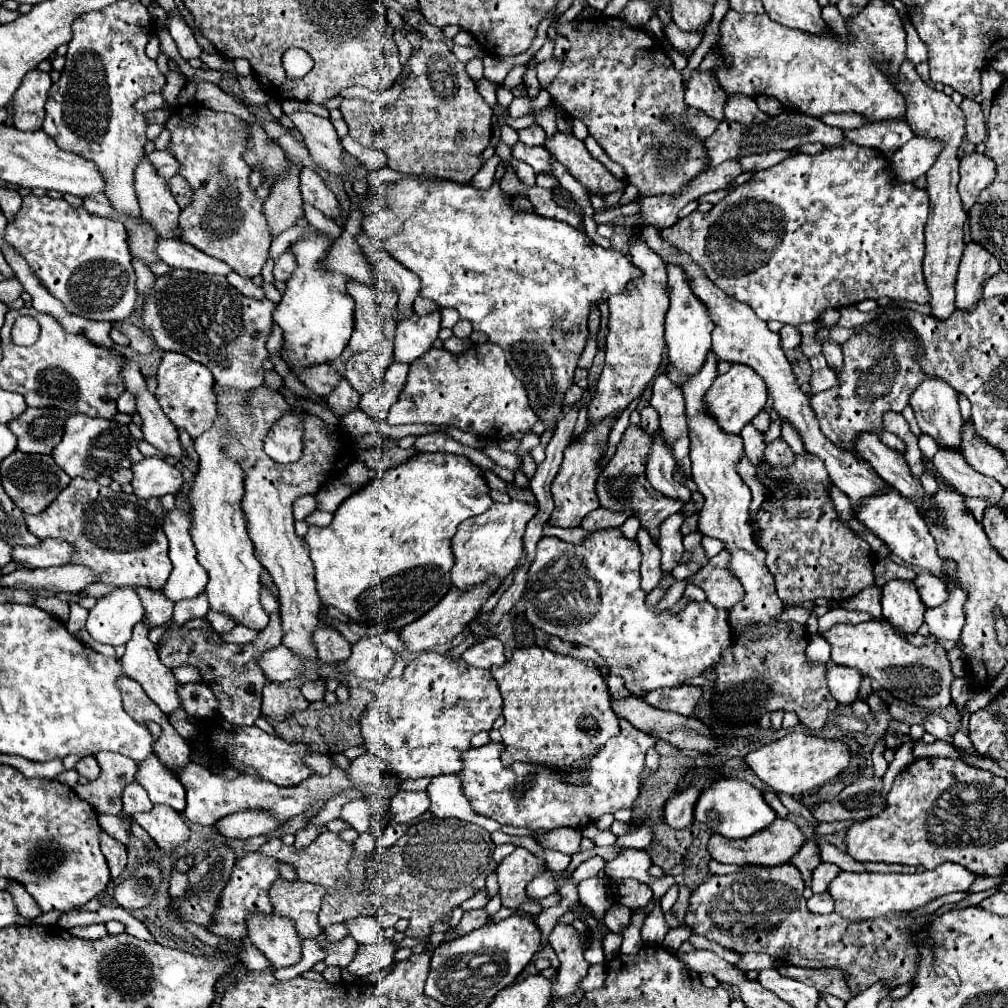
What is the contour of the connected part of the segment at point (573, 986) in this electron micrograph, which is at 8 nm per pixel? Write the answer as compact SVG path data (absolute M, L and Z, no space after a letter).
M556 925L548 943L554 947L560 961L556 983L552 985L552 1001L558 1001L570 997L580 987L580 981L587 975L590 965L580 949L578 931L572 925Z

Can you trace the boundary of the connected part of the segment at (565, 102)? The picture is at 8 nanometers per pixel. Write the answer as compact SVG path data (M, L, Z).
M600 17L596 21L582 21L582 23L564 23L558 27L558 31L562 35L568 37L570 41L570 51L564 59L564 65L560 69L560 73L556 75L556 79L546 87L546 91L552 95L554 101L558 101L558 105L572 117L578 117L586 123L590 135L600 143L600 147L606 151L606 155L624 167L624 173L628 177L628 183L636 185L638 191L642 195L676 195L680 193L692 179L696 179L704 169L704 165L708 165L708 153L704 153L704 141L698 143L696 137L686 137L688 133L684 133L684 129L680 129L680 117L684 117L684 109L688 109L688 105L684 105L684 85L682 85L682 73L678 69L674 69L670 57L660 49L660 41L656 41L638 27L630 27L624 20L619 17Z

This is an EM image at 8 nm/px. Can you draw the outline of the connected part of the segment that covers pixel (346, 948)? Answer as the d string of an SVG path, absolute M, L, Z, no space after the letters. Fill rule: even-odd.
M318 935L316 937L316 943L326 951L326 959L324 963L326 965L338 965L338 967L346 967L352 959L354 959L354 953L358 951L358 943L354 937L344 937L340 941L328 941L326 935ZM336 961L342 961L342 963L336 963Z

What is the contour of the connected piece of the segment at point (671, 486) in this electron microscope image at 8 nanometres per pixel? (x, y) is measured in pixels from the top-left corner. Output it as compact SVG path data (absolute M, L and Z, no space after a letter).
M656 429L656 433L650 435L652 439L652 449L648 455L648 465L646 465L646 477L650 481L650 485L664 493L664 497L672 497L672 499L680 499L684 501L684 505L690 501L692 491L686 489L684 485L678 485L672 479L676 461L672 457L672 449L668 449L668 441L664 441L664 435Z

